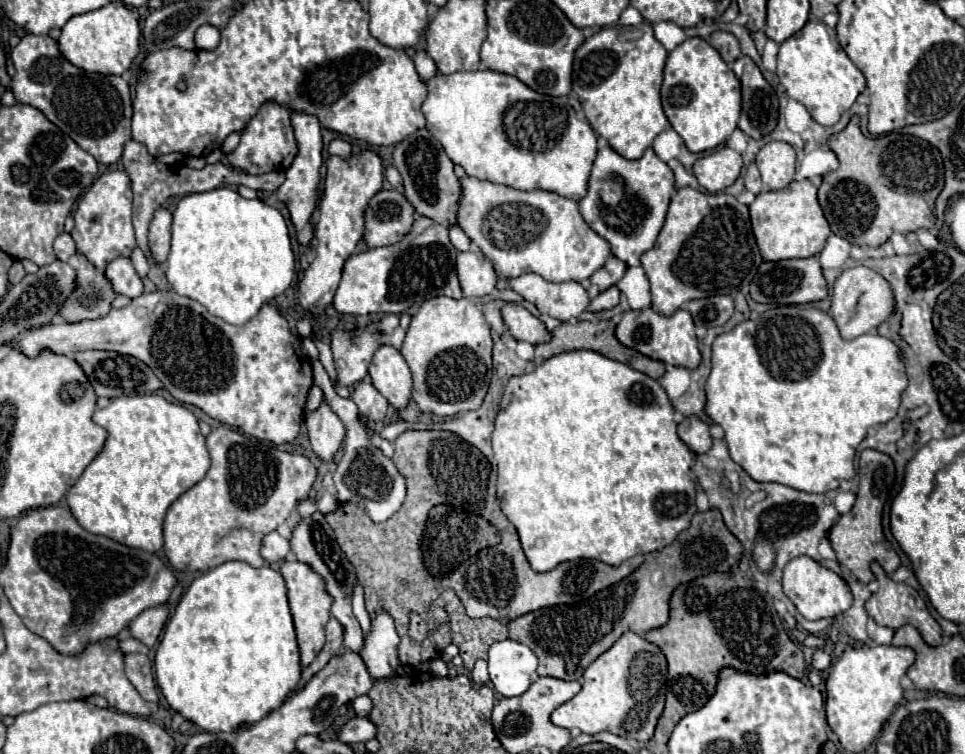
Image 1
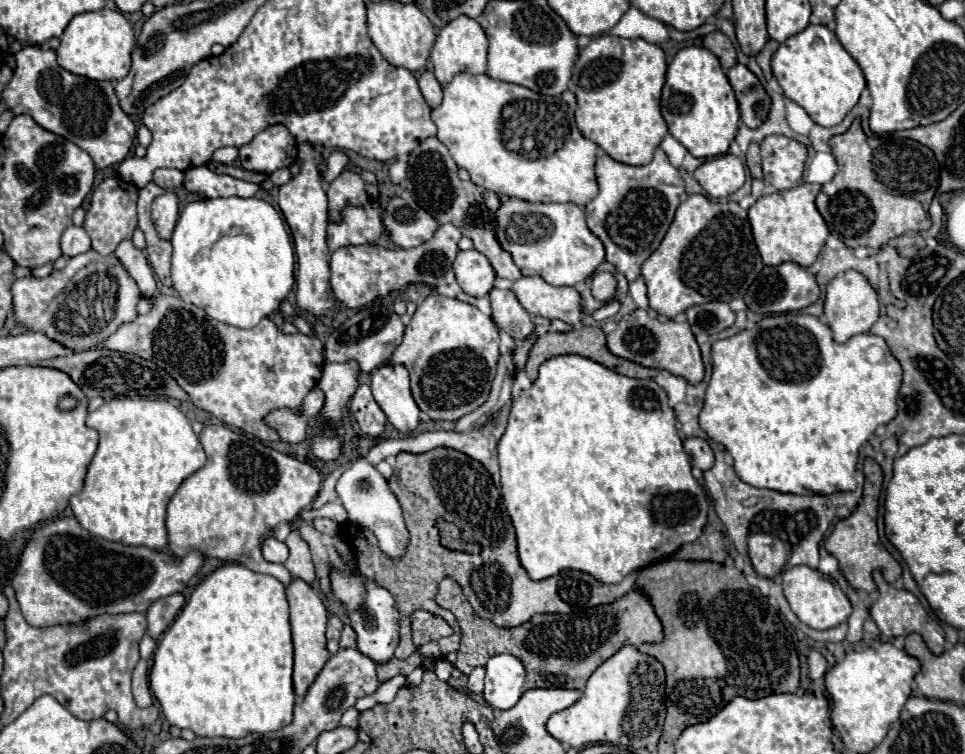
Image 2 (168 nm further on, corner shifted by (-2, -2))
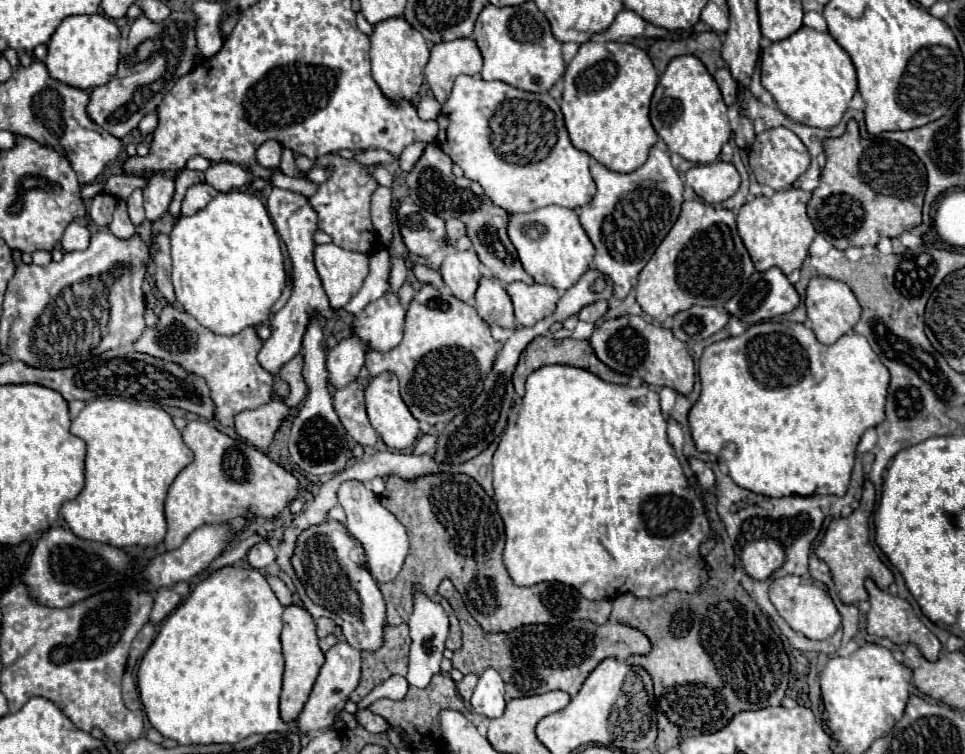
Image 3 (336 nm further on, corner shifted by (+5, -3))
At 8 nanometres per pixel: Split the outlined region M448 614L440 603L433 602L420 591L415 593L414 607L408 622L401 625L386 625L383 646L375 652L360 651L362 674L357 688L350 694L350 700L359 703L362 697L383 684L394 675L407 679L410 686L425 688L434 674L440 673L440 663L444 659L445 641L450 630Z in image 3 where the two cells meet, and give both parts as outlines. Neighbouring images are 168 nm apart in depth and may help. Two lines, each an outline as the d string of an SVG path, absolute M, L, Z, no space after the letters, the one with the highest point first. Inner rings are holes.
M420 591L415 593L412 614L408 622L406 622L409 626L409 635L411 635L412 641L408 659L408 671L406 671L405 676L410 686L425 688L431 682L431 677L440 673L440 663L444 659L443 652L446 649L444 645L450 630L449 622L448 614L446 614L440 603L429 600Z
M406 623L386 625L383 646L375 652L360 651L362 674L357 688L350 694L350 700L359 703L362 697L383 684L394 675L405 677L408 671L408 659L411 635Z

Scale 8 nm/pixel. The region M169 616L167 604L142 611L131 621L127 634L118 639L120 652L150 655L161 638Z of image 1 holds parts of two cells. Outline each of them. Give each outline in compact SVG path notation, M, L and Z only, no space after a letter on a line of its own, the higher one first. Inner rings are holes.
M167 604L146 609L131 621L127 635L132 636L133 639L140 641L145 647L152 650L159 642L169 616Z
M127 634L122 635L118 639L118 642L119 642L120 652L122 652L123 654L142 653L150 655L151 653L151 649L149 649L149 647L145 647L143 643L140 643L140 641L133 639L132 636L129 636Z

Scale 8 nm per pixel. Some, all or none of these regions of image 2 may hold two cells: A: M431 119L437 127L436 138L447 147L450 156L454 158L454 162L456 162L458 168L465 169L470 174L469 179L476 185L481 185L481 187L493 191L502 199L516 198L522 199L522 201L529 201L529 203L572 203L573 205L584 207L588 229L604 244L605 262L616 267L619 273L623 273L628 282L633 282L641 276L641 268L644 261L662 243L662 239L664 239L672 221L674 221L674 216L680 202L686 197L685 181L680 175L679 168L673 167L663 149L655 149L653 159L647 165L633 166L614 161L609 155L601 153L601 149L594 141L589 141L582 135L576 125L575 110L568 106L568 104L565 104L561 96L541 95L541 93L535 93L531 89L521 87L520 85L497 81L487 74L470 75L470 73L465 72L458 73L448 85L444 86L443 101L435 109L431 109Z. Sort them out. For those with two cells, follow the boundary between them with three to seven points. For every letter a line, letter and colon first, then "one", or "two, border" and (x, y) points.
A: two, border (600, 152), (594, 162), (594, 173), (598, 191), (596, 196), (584, 207)

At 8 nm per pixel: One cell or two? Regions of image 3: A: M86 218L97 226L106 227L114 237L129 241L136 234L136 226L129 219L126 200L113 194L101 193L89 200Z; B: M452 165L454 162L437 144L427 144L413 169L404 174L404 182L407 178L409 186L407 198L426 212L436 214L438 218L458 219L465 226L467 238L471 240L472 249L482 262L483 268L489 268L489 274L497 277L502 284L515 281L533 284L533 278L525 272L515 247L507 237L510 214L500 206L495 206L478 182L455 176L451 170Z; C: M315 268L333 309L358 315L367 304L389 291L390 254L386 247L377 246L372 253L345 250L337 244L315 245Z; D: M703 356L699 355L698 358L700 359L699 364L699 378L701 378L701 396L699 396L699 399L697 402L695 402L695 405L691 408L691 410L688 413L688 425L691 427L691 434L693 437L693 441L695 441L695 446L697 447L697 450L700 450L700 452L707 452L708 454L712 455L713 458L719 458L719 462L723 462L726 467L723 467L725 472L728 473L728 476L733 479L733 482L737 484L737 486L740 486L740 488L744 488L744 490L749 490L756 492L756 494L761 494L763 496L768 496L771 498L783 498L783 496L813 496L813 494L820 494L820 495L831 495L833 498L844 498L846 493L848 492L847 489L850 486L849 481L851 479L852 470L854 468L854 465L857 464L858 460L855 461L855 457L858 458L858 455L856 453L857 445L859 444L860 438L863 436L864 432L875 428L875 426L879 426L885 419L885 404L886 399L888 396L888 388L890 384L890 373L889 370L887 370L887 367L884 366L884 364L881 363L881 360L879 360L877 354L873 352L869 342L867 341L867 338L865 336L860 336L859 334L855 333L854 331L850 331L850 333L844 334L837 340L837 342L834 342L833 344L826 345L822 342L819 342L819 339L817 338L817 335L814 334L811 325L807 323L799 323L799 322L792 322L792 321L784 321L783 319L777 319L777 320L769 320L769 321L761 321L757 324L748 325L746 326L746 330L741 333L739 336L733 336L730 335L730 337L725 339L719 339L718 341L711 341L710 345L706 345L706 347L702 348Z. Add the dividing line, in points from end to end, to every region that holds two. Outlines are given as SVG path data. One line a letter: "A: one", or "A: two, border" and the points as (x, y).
A: two, border (120, 199), (113, 213), (108, 227)
B: one
C: two, border (370, 253), (369, 271), (364, 278), (362, 286), (343, 309)
D: one

